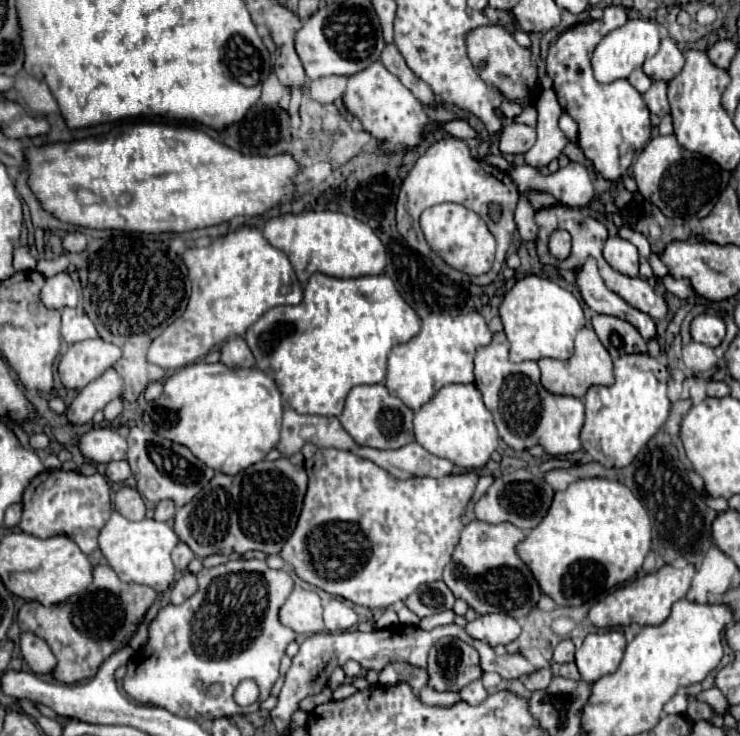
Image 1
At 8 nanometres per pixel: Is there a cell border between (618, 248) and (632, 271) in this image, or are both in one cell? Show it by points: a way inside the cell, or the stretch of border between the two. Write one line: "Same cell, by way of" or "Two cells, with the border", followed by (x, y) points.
Same cell, by way of (616, 260)

